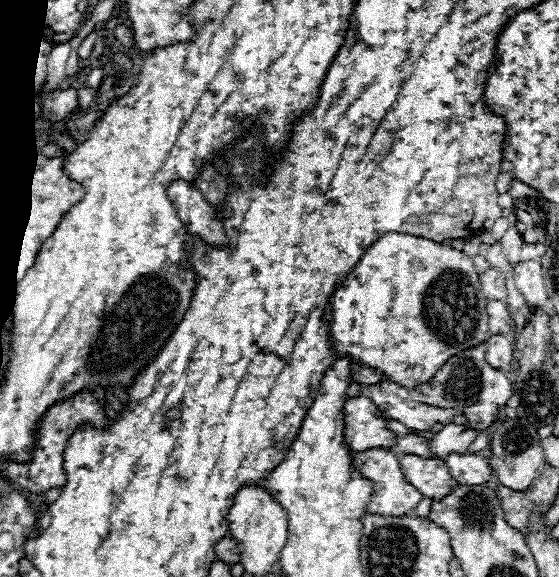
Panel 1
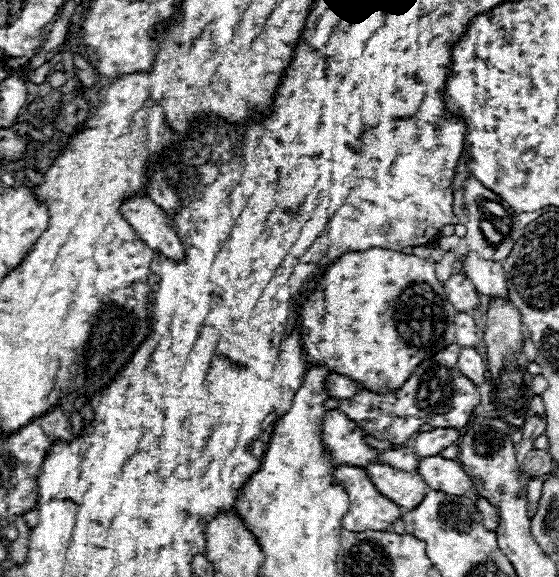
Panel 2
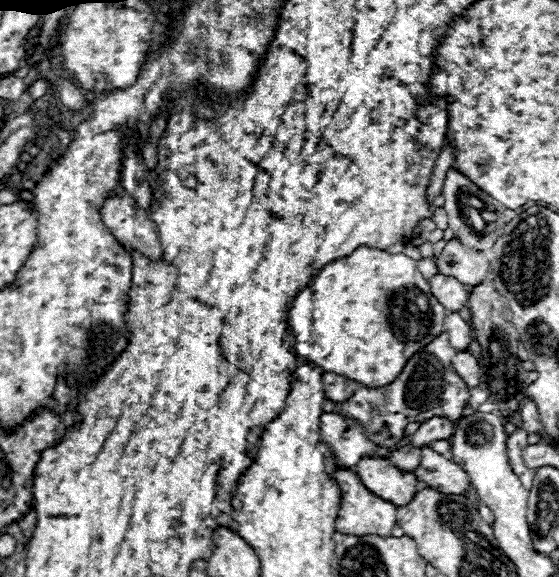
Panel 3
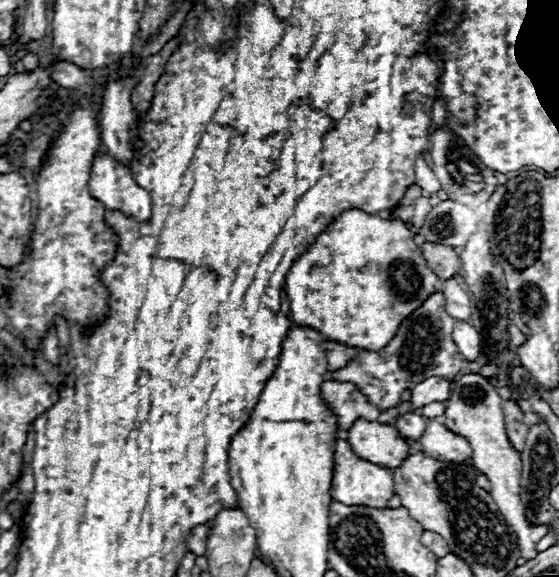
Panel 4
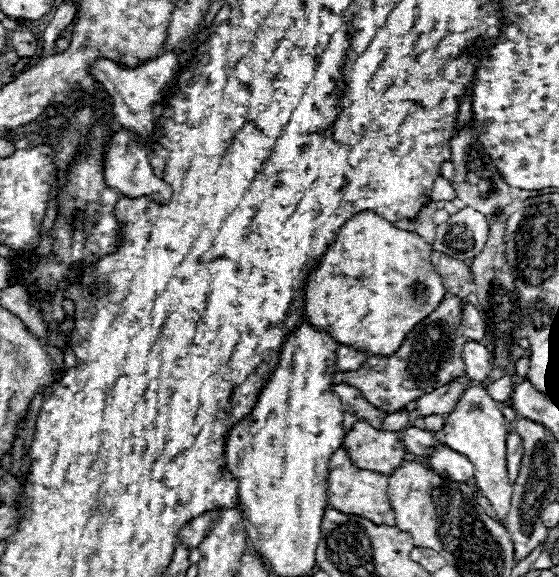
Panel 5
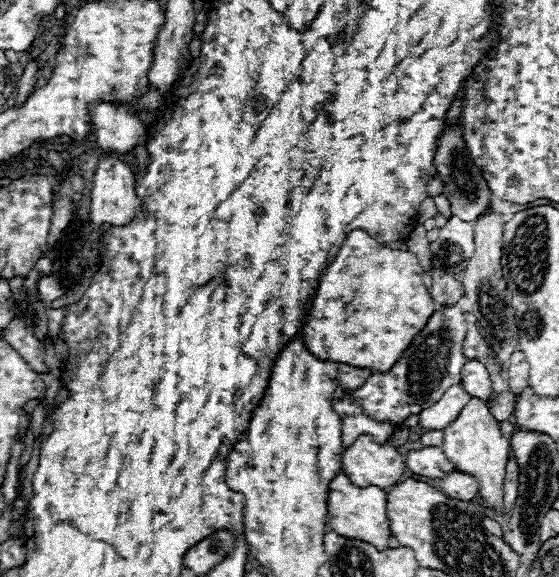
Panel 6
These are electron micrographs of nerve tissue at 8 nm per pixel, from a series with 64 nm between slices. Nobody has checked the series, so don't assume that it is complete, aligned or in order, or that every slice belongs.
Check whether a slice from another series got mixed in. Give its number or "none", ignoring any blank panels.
none

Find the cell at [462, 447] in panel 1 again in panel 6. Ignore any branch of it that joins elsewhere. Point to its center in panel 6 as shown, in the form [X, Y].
[436, 418]

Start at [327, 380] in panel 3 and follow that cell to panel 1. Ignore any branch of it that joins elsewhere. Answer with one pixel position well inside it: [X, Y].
[360, 375]

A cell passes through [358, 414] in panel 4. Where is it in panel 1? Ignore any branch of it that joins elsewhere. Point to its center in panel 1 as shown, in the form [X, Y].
[365, 428]

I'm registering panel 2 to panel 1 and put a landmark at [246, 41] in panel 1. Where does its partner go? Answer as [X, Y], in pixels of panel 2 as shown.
[201, 60]

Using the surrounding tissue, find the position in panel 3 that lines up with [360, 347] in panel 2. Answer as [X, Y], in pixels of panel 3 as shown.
[349, 348]

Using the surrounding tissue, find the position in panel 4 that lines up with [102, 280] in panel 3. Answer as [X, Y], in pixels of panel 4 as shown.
[95, 251]

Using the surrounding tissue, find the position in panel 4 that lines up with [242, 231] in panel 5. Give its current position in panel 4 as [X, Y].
[226, 232]

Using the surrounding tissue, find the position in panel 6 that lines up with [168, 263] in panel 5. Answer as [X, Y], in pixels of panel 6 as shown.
[161, 291]

